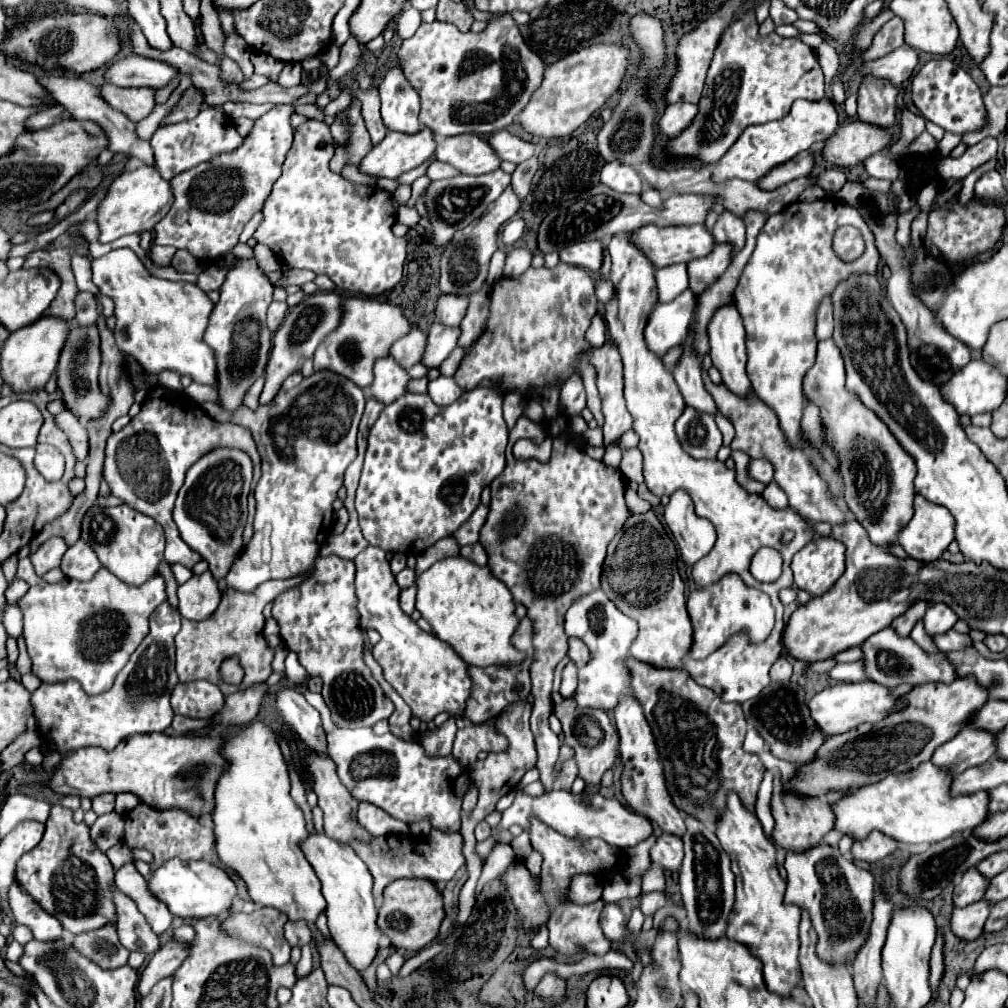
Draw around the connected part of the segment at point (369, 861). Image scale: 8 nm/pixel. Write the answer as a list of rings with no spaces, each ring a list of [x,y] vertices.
[[[431,829],[429,835],[425,837],[415,837],[415,835],[383,835],[383,837],[371,837],[369,841],[351,841],[353,851],[363,859],[367,865],[369,873],[373,875],[373,897],[375,897],[375,907],[381,907],[383,899],[383,889],[399,879],[399,877],[421,877],[429,879],[437,885],[445,885],[453,875],[465,865],[465,859],[461,855],[461,835],[445,835],[443,831]]]

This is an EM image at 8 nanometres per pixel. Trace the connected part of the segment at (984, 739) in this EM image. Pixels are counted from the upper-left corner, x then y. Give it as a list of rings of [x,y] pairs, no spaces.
[[[963,727],[951,741],[943,743],[931,757],[939,767],[949,767],[953,773],[963,773],[969,767],[981,765],[997,755],[997,733],[981,731],[979,727]]]

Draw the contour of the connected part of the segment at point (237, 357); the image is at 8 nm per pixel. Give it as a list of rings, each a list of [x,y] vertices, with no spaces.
[[[241,259],[233,271],[229,271],[221,291],[221,299],[213,307],[209,327],[203,335],[203,341],[213,349],[217,361],[217,391],[219,405],[225,411],[235,411],[243,407],[243,399],[249,387],[265,375],[269,349],[271,349],[271,331],[265,321],[267,307],[271,303],[273,285],[265,273],[257,267],[255,259]]]

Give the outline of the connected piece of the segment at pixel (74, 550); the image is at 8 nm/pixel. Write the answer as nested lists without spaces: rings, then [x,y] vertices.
[[[77,541],[75,545],[71,545],[67,549],[67,553],[63,555],[63,563],[61,563],[61,571],[69,577],[69,579],[77,579],[77,581],[89,581],[97,571],[101,569],[101,563],[97,559],[97,555],[91,551],[91,547],[85,541]]]

